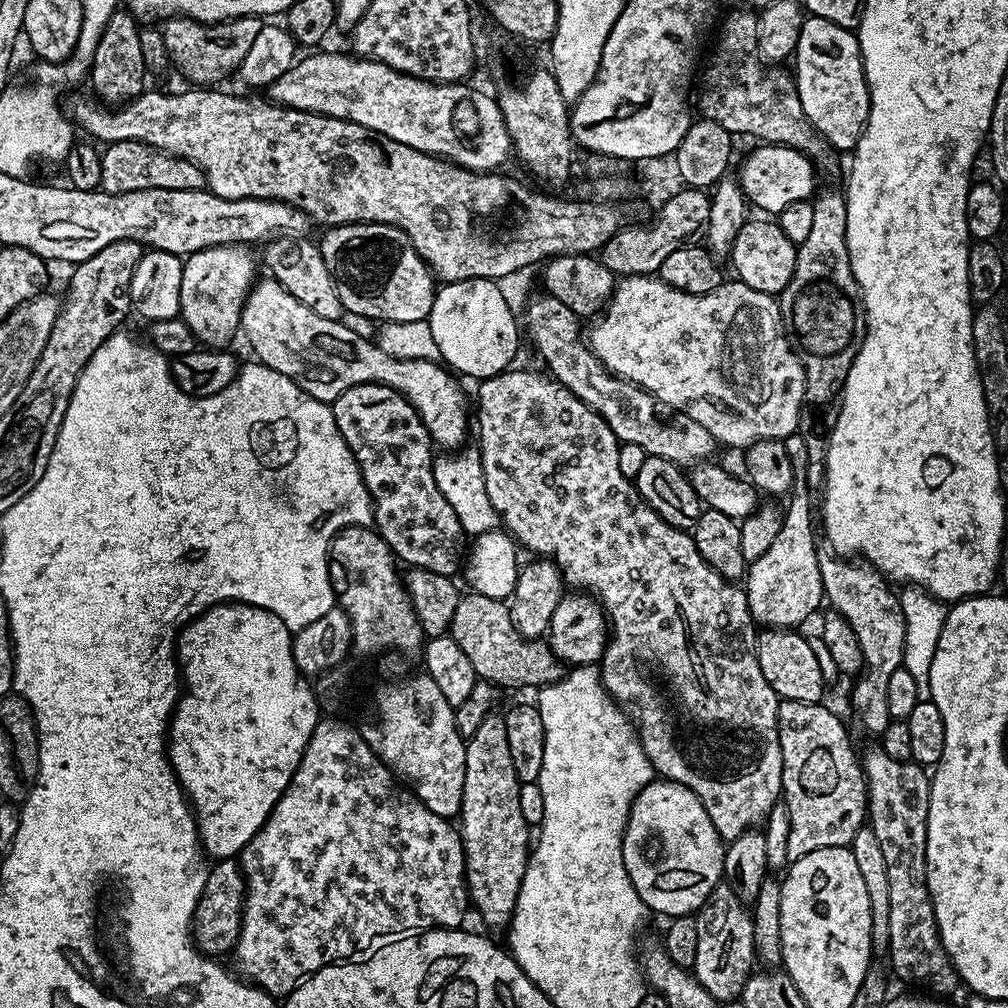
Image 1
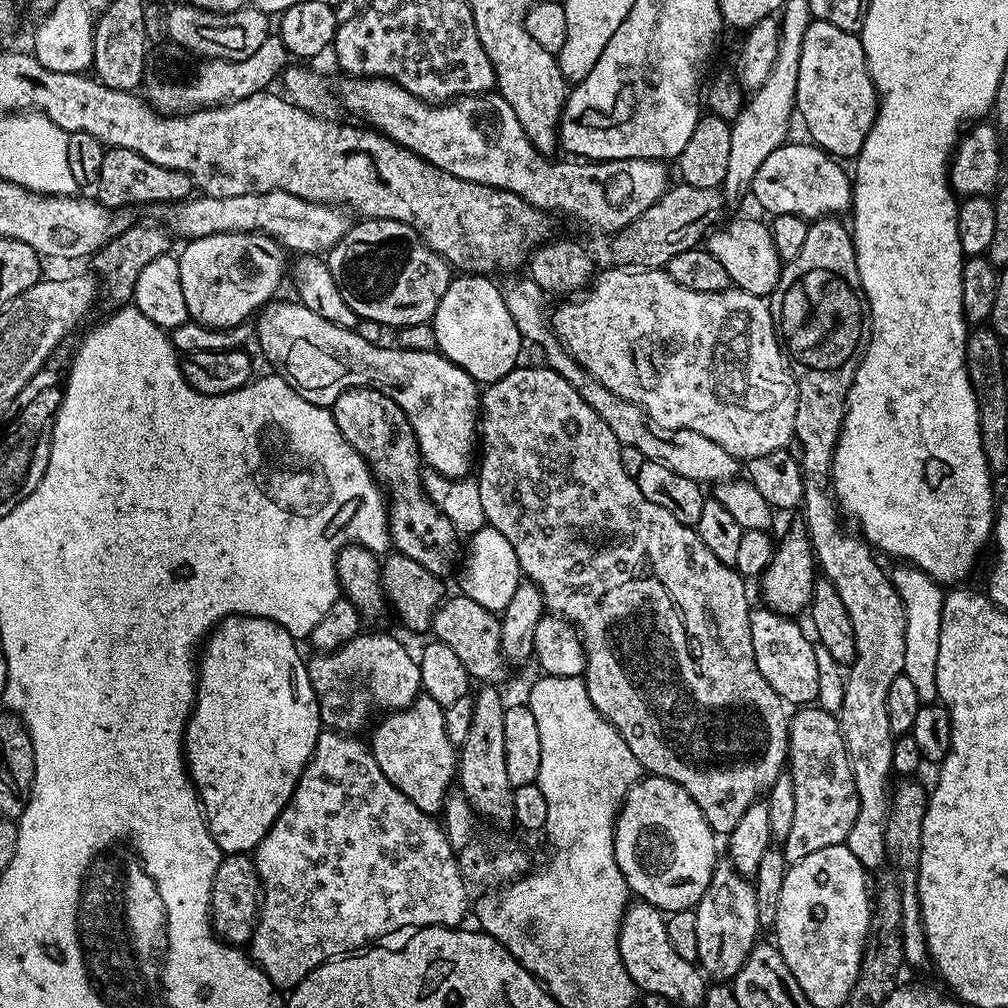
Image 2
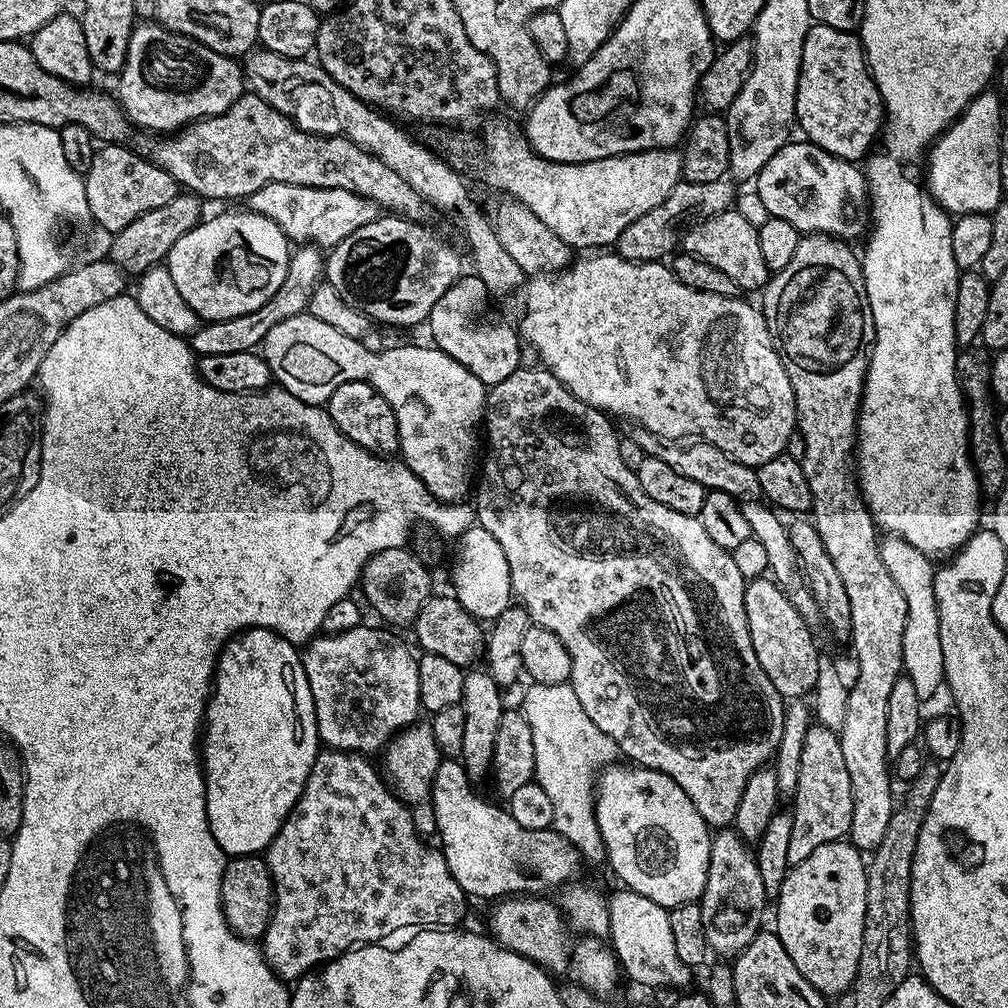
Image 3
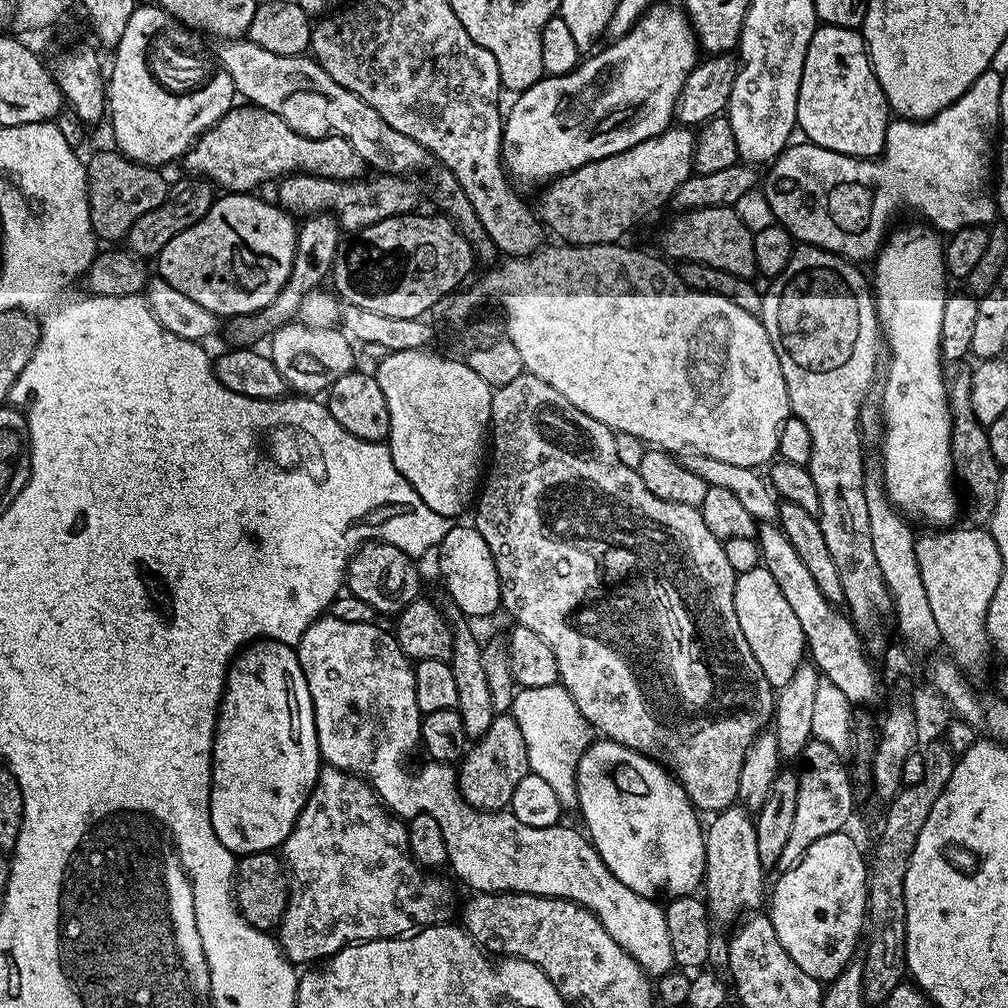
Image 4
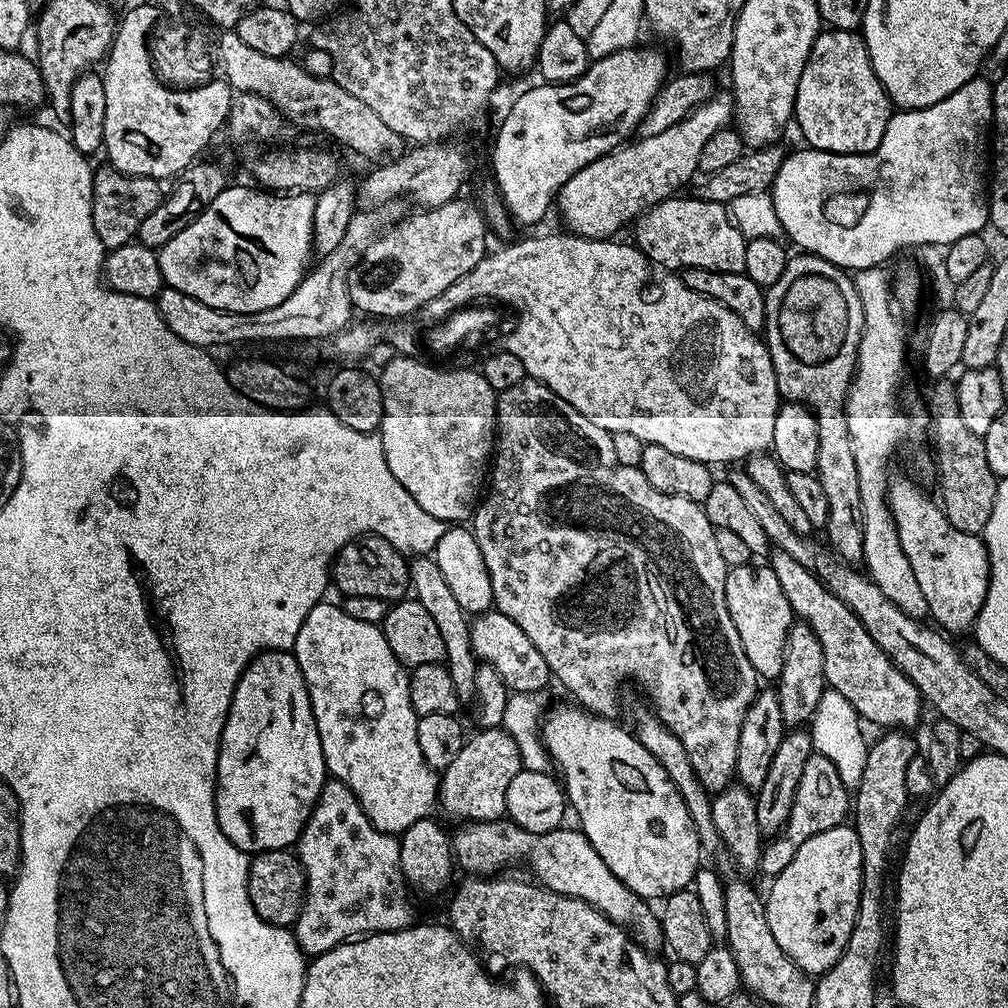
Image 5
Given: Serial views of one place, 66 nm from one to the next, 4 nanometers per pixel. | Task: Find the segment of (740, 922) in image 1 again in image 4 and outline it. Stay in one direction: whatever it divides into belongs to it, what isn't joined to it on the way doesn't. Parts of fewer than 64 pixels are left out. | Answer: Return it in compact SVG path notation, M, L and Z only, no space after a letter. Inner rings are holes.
M733 806L717 812L709 820L712 821L709 824L707 821L704 833L702 896L708 905L709 917L717 925L735 925L745 914L759 909L756 907L759 906L760 899L763 896L765 899L766 896L766 869L762 866L762 858L758 858L756 822L753 813L743 806Z

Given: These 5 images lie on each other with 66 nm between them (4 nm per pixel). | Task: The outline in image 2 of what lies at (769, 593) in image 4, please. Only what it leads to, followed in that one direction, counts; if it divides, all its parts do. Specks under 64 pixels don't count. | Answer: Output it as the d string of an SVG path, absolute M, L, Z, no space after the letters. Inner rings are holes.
M767 606L753 607L752 641L754 642L754 658L758 662L758 670L762 670L762 678L770 682L770 686L788 706L808 706L818 701L818 662L814 659L814 644L799 628L795 619L782 616Z

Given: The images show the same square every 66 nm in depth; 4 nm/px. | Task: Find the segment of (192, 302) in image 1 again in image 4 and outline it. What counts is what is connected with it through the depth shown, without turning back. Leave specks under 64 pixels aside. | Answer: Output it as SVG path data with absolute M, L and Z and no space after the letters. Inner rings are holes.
M233 192L221 195L221 200L220 197L213 199L210 210L201 220L162 246L158 257L159 279L170 282L170 286L182 290L186 298L221 318L247 316L249 312L265 308L288 280L294 262L298 224L279 204L256 195L260 194Z

